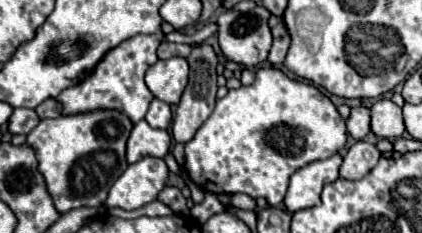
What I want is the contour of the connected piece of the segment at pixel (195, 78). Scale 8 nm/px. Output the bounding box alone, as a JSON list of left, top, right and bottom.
[173,44,219,142]

